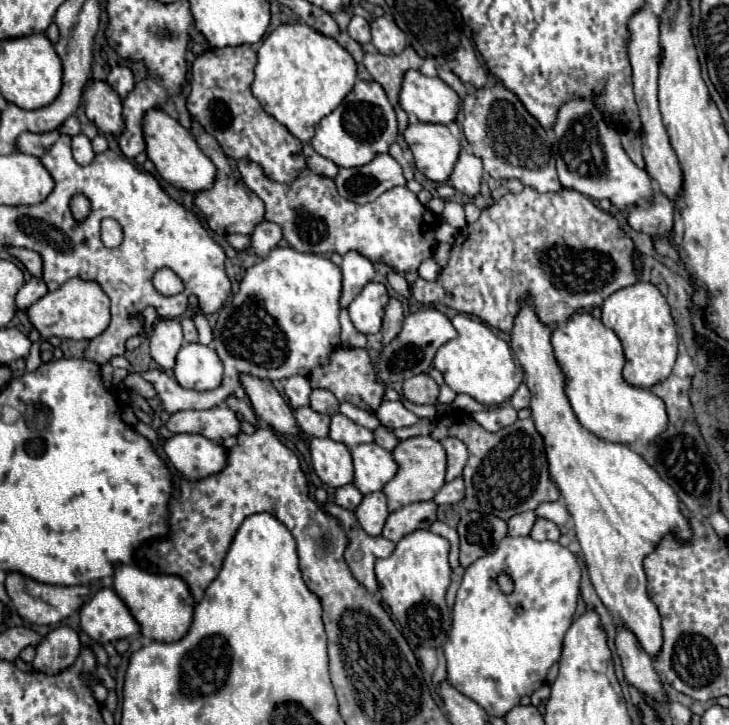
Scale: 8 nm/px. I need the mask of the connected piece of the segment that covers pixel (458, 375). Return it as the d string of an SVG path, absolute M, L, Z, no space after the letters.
M464 313L456 315L452 325L458 331L458 339L444 343L434 357L434 367L444 375L444 383L454 393L466 393L482 405L500 405L510 399L522 383L522 375L514 375L514 361L508 343L496 337L484 323L474 321Z

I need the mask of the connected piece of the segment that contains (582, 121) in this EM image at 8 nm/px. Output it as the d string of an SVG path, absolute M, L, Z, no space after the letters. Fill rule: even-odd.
M572 99L564 103L556 117L554 135L556 141L552 149L558 177L566 189L574 189L596 201L608 199L620 211L634 207L636 203L648 203L648 199L652 199L654 187L648 173L628 159L624 147L620 145L620 135L610 125L606 125L602 113L592 105L592 101Z

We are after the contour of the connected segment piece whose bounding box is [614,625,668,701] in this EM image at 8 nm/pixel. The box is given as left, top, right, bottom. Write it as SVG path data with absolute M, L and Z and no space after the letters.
M624 625L616 627L616 653L620 657L624 677L630 685L640 689L646 697L652 697L656 701L666 701L668 695L662 687L662 681L658 673L652 667L652 657L640 647L636 635L626 629Z

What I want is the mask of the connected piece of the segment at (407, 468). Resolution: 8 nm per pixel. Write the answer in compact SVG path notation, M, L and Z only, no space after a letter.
M410 437L400 441L392 451L394 461L398 463L398 473L384 485L384 495L388 497L388 511L396 511L398 507L416 503L416 501L432 501L436 491L444 485L446 473L446 453L444 447L432 437Z

